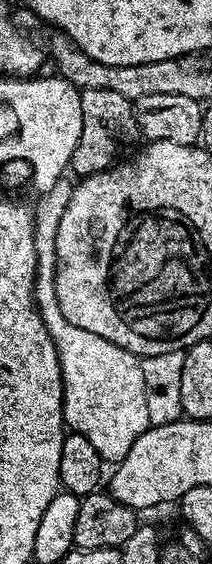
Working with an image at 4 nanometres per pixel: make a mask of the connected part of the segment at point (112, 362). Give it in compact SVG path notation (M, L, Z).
M62 178L54 187L47 189L40 200L40 205L34 208L34 229L36 232L36 279L34 295L36 309L48 327L52 341L56 343L56 351L60 353L60 373L64 383L64 423L72 432L82 434L94 450L98 450L101 461L119 462L124 460L127 452L143 432L150 427L149 414L146 407L146 394L142 382L140 360L133 352L122 350L108 340L98 338L70 322L62 314L56 297L56 239L58 238L58 222L62 222L62 214L72 197L73 181Z

